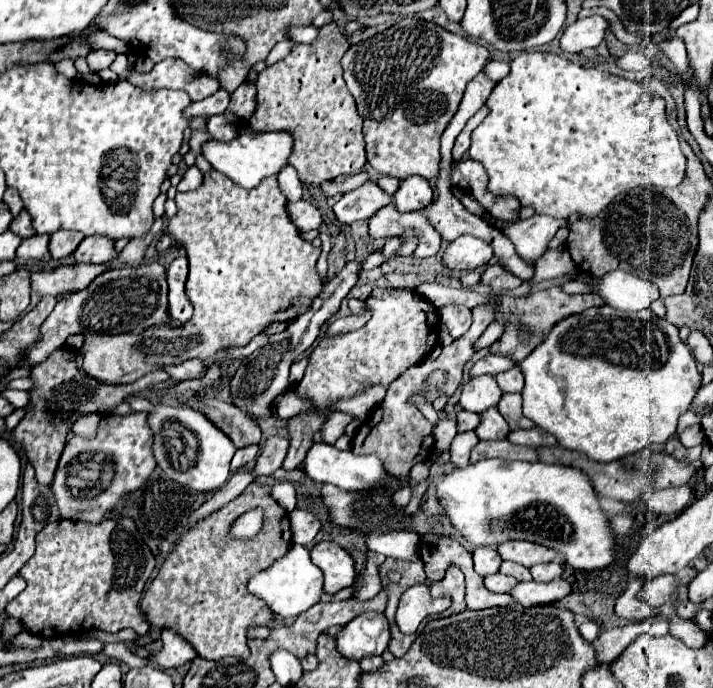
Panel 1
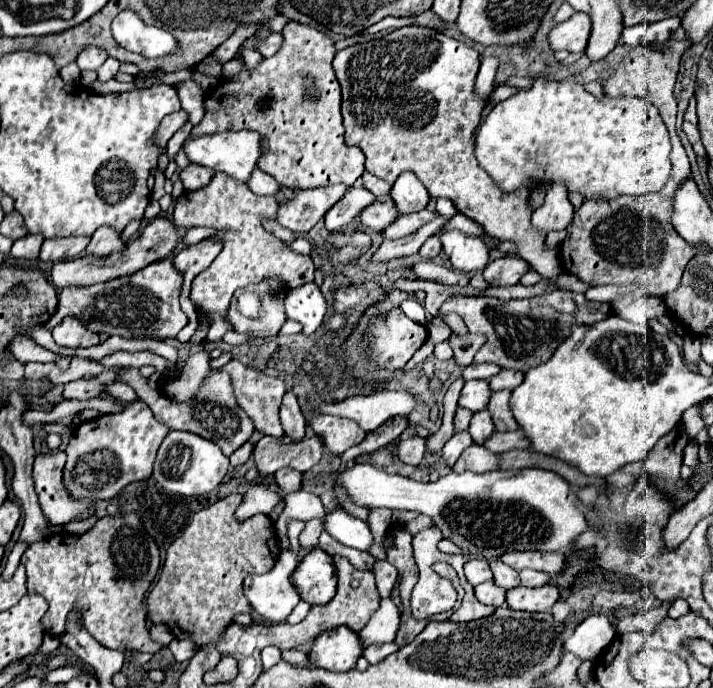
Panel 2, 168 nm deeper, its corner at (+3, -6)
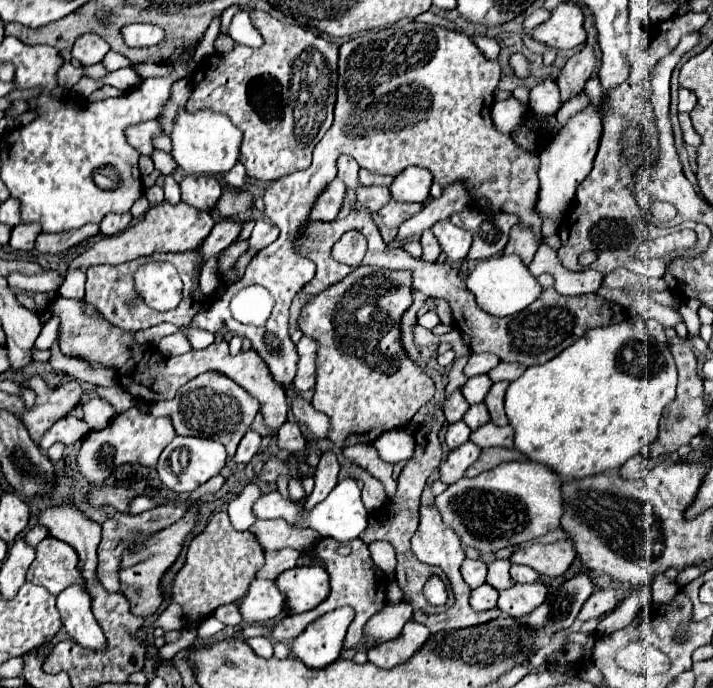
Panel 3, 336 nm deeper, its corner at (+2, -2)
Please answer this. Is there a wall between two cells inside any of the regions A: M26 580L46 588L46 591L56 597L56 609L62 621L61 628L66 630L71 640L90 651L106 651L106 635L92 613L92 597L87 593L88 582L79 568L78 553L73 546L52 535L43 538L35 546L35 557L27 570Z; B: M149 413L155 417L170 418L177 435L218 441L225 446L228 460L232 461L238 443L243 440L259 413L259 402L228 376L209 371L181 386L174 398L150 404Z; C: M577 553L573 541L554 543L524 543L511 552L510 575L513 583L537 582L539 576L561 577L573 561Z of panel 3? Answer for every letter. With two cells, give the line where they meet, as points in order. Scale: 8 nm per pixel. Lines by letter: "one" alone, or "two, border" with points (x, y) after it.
A: two, border (86, 591), (82, 587), (69, 586), (65, 587), (56, 597)
B: one
C: two, border (511, 564), (529, 565), (540, 574)

